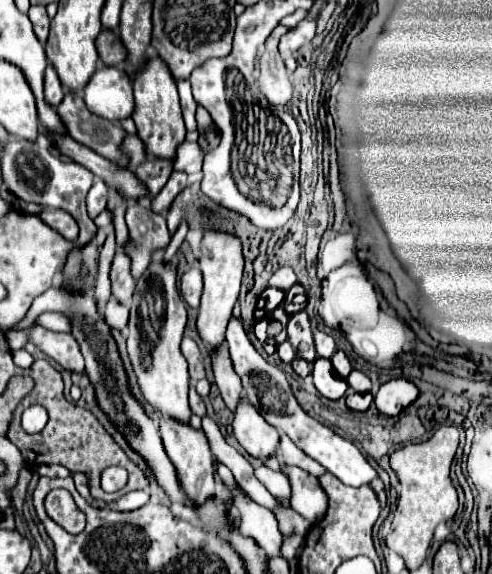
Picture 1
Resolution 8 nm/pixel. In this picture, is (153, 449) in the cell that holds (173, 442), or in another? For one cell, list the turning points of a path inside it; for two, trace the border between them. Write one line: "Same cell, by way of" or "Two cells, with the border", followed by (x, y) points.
Two cells, with the border (157, 419), (164, 449), (172, 460), (174, 467), (176, 467), (176, 471), (178, 471), (181, 486), (183, 486), (188, 499), (190, 499), (191, 505)

